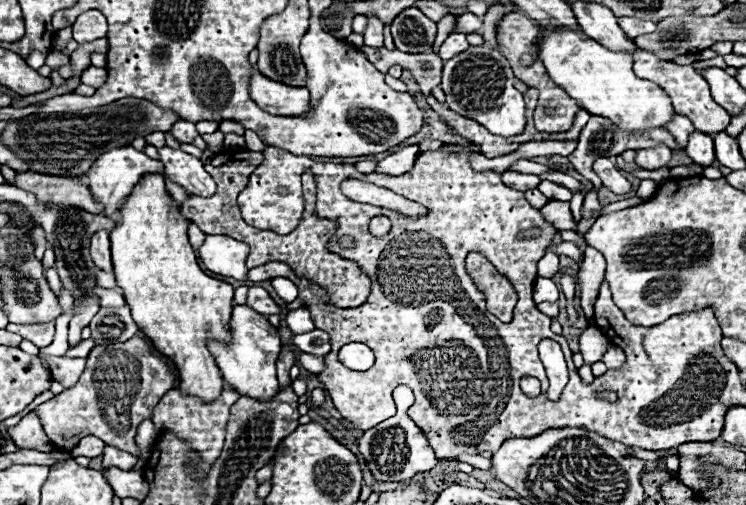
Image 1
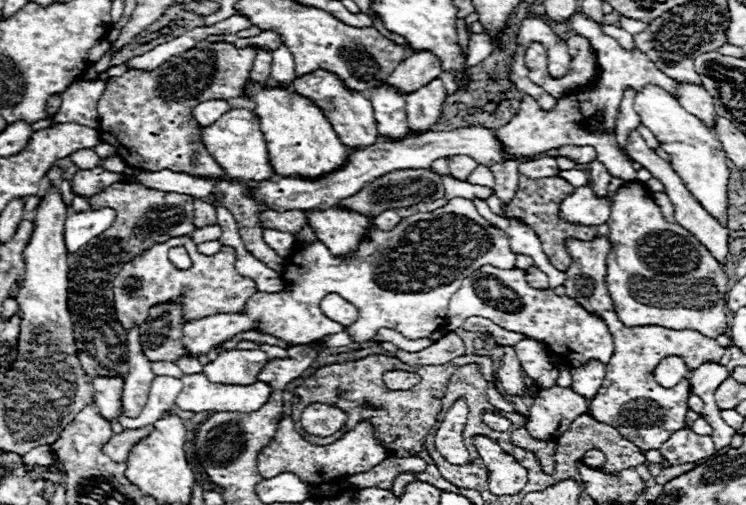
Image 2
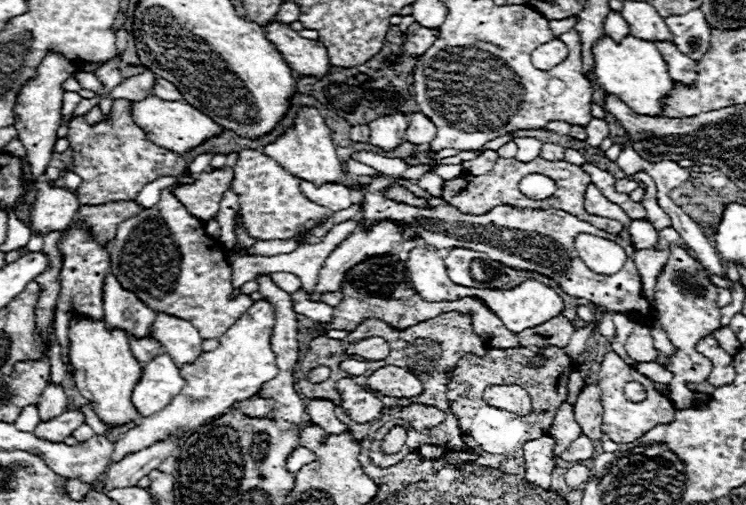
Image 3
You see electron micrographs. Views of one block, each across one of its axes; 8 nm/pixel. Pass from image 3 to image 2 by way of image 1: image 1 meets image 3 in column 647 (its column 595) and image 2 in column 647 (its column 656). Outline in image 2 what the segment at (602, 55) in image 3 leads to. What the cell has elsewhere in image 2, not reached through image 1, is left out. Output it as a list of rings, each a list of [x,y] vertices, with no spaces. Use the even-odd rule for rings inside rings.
[[[648,84],[640,92],[636,92],[634,104],[642,124],[652,130],[660,146],[670,154],[670,166],[674,168],[674,172],[678,172],[688,192],[702,204],[702,208],[706,208],[706,212],[710,212],[710,216],[714,216],[718,222],[722,222],[722,226],[726,226],[730,168],[726,164],[728,158],[718,136],[712,130],[708,130],[700,118],[686,112],[668,92],[664,92],[658,86]]]

